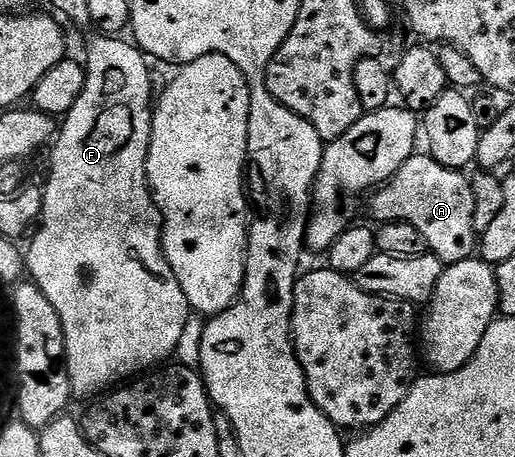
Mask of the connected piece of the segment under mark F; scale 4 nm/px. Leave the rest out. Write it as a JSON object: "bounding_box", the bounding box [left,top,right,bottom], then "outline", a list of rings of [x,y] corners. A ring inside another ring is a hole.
{"bounding_box":[25,34,193,400],"outline":[[[100,34],[95,38],[99,39],[93,40],[87,47],[85,89],[81,89],[81,97],[77,97],[77,105],[73,105],[73,109],[69,109],[69,113],[62,120],[57,131],[57,138],[50,148],[50,151],[52,150],[51,172],[48,173],[47,183],[45,182],[43,187],[43,214],[34,232],[35,240],[32,241],[31,248],[26,248],[25,251],[25,267],[30,278],[41,289],[41,293],[49,297],[53,309],[57,309],[61,317],[61,329],[67,350],[67,375],[71,379],[71,394],[78,398],[79,395],[83,399],[88,398],[87,400],[102,396],[108,389],[148,369],[158,368],[164,361],[170,360],[177,349],[177,341],[181,341],[181,333],[185,333],[187,318],[193,313],[185,293],[181,293],[181,285],[177,285],[177,277],[173,277],[173,269],[163,252],[163,218],[155,204],[155,197],[151,194],[150,187],[147,186],[147,154],[151,144],[151,116],[153,114],[151,71],[147,68],[148,56],[144,55],[134,42],[127,40],[126,43],[126,38],[105,34]]]}

